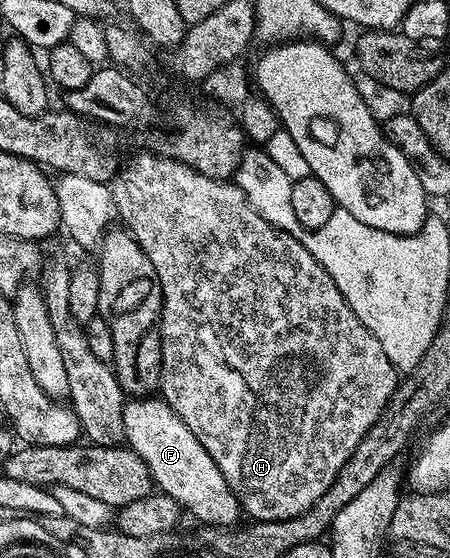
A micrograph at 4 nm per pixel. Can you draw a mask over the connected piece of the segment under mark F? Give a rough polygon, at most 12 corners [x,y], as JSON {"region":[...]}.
{"region":[[160,397],[124,405],[124,443],[201,525],[242,508],[202,441]]}

